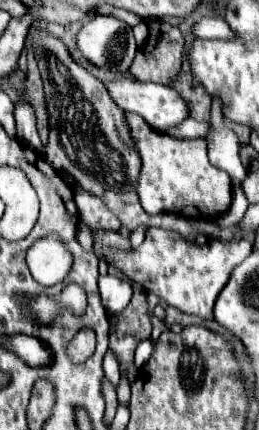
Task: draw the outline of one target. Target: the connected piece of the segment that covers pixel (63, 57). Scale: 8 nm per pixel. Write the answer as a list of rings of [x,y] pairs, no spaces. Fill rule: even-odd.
[[[38,30],[32,34],[32,46],[36,48],[36,60],[44,78],[46,102],[50,110],[50,142],[42,148],[42,156],[52,168],[70,172],[78,186],[84,188],[88,194],[100,198],[102,204],[120,220],[120,224],[128,232],[134,232],[138,226],[156,226],[178,232],[186,238],[206,234],[220,240],[234,240],[242,232],[242,222],[236,222],[230,228],[222,228],[218,222],[204,218],[188,220],[176,214],[150,216],[138,200],[140,156],[134,148],[130,126],[126,124],[126,112],[114,104],[112,96],[106,92],[106,86],[98,78],[88,74],[78,62],[74,62],[74,58],[68,54],[66,46],[58,38]]]

